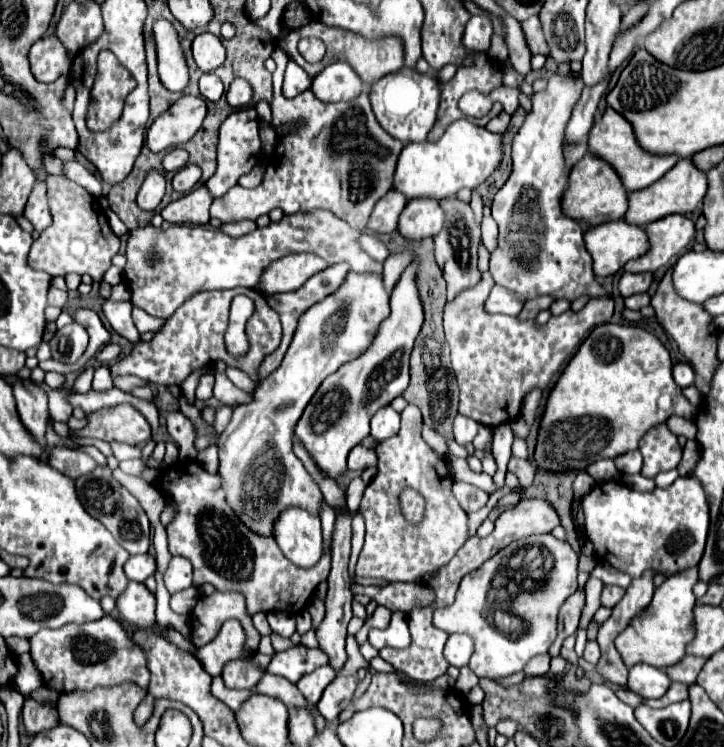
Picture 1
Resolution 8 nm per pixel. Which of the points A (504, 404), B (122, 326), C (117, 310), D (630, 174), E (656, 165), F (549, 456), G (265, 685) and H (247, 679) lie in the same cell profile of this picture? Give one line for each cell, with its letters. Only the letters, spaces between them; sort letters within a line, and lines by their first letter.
A
B C
D E
F
G
H

